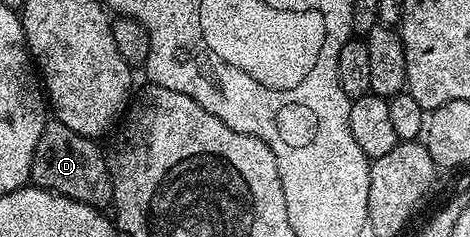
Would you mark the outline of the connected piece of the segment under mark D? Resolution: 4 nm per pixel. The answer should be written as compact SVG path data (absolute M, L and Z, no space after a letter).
M58 121L45 123L42 137L38 137L38 149L34 149L31 182L79 203L104 209L112 203L112 172L108 170L106 155L96 143L99 142L95 138L74 133L74 129Z

